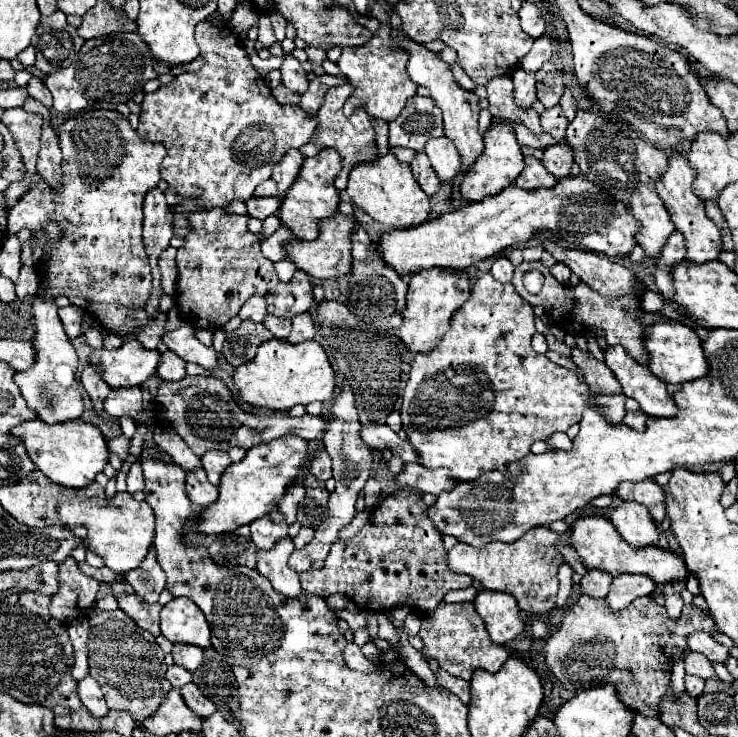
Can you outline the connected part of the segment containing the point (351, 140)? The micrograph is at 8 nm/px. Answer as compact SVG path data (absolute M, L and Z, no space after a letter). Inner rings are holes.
M351 83L333 87L333 89L327 91L325 101L323 101L323 105L319 109L319 127L317 127L315 135L311 137L311 141L305 143L299 149L305 157L313 157L321 149L325 149L325 147L331 147L331 149L335 149L341 155L343 171L339 173L339 191L345 191L349 173L351 173L351 169L355 165L359 165L359 163L373 163L379 157L377 155L377 147L375 147L375 131L373 131L373 125L371 125L371 117L363 109L355 109L351 117L343 115L343 103L345 103L345 99L351 93L353 93L353 85Z

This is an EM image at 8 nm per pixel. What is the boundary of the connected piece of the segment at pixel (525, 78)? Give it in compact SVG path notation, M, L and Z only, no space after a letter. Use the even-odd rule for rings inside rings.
M517 69L511 75L511 81L515 85L515 101L519 107L531 107L537 99L535 95L535 75L527 75L525 71Z

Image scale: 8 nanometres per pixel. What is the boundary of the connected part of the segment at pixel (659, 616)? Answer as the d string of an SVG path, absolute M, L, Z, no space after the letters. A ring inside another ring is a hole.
M581 595L577 599L577 603L573 607L569 607L559 631L549 639L553 643L547 641L545 659L547 659L547 667L551 669L551 673L563 683L563 687L567 691L579 693L579 691L587 691L591 687L611 683L617 687L619 699L627 707L633 707L637 713L643 713L647 717L657 717L659 715L659 703L669 689L669 677L671 677L673 661L685 659L685 655L689 653L687 637L695 631L705 631L705 633L717 631L715 621L711 619L711 613L703 611L695 605L685 605L683 613L679 617L679 623L671 623L667 619L665 607L657 605L653 597L639 597L627 609L611 611L611 607L607 607L605 599Z

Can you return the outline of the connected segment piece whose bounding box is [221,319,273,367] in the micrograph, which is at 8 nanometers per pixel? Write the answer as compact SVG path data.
M245 319L241 323L239 329L227 333L225 343L223 343L223 351L221 355L233 365L239 367L247 361L251 361L257 353L257 347L265 341L269 341L273 335L269 329L265 329L265 325L261 323L253 323L251 319Z

